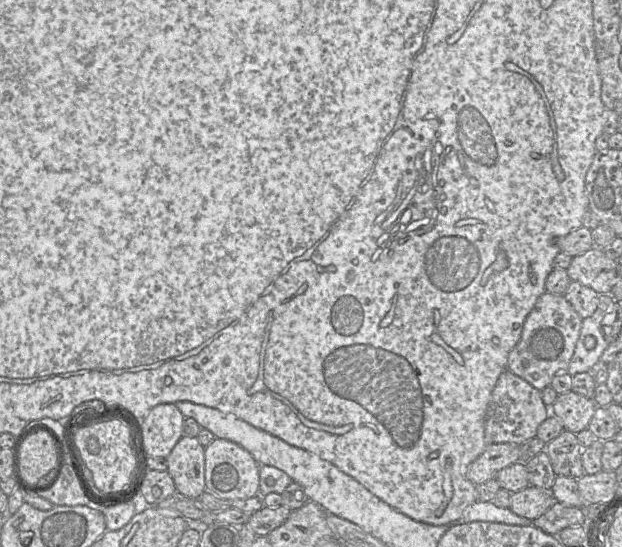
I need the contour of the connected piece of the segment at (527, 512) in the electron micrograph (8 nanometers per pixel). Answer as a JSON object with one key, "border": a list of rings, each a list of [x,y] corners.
{"border":[[[528,486],[511,495],[510,510],[518,516],[534,520],[556,502],[551,489]]]}

